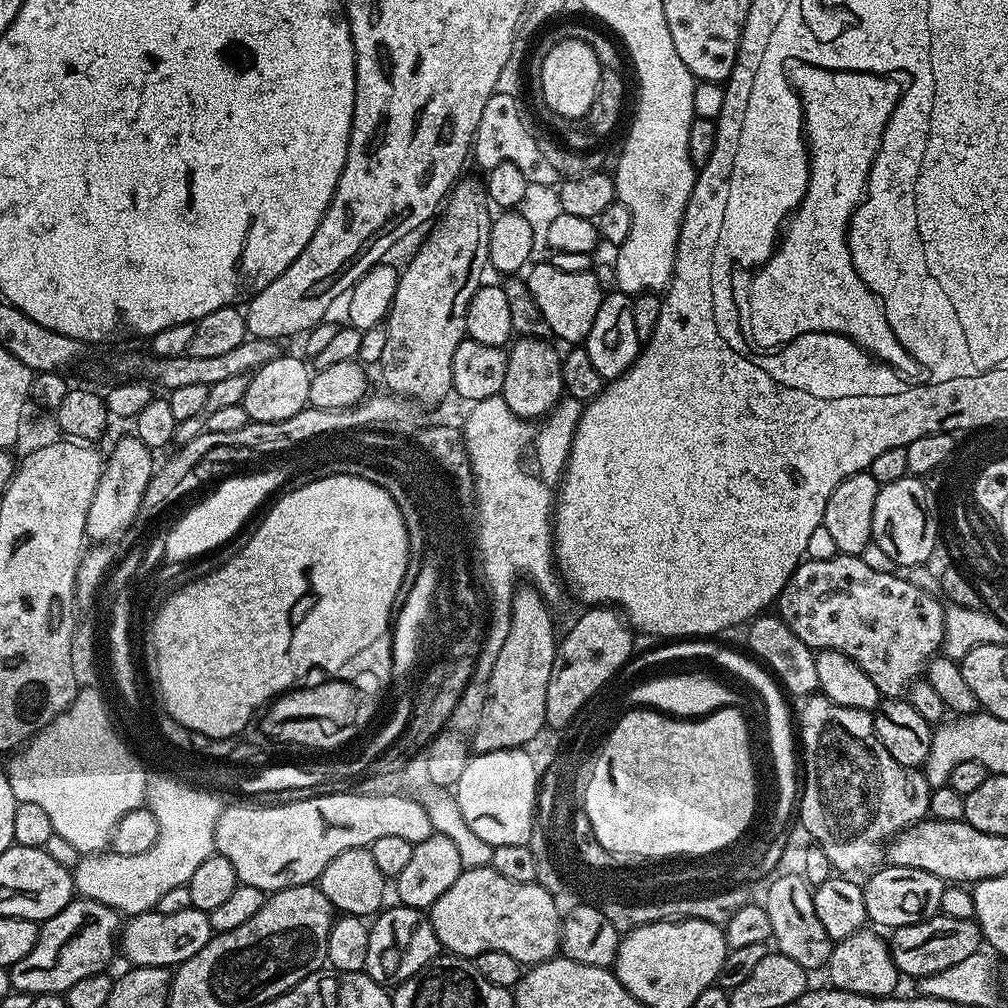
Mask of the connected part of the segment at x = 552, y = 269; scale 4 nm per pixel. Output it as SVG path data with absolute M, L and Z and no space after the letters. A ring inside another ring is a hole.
M550 262L535 264L527 269L526 281L534 302L538 302L538 310L542 310L542 318L546 318L557 341L565 340L568 346L579 345L590 334L590 326L594 326L598 306L602 306L606 295L605 289L600 289L600 280L595 276L595 271L571 272L558 270L558 266Z

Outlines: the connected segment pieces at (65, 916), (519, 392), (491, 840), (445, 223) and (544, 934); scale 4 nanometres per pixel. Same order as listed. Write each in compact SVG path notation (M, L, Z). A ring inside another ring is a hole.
M73 898L65 908L58 910L58 914L54 914L54 918L40 924L38 942L34 944L34 950L30 950L30 954L26 954L26 958L14 962L8 969L13 989L17 992L33 994L37 992L61 994L67 992L70 986L74 986L74 982L86 978L91 972L102 972L109 967L107 964L111 962L112 955L117 955L118 937L121 931L121 913L114 911L110 906L102 906L102 902Z
M526 336L517 339L507 349L506 382L502 395L506 406L510 406L510 410L514 410L514 414L518 414L523 420L539 421L547 417L565 395L560 365L562 356L559 351L556 353L555 343L548 343L552 342L544 338Z
M524 748L475 753L462 770L462 774L456 778L454 795L466 824L482 838L483 842L497 848L528 844L531 841L534 817L538 812L538 775L533 763L530 762L530 754Z
M479 179L456 181L446 203L444 217L436 233L421 246L416 257L400 274L392 308L383 325L386 350L378 371L397 396L432 404L452 392L450 366L454 350L466 339L466 310L470 298L482 283L484 268L489 267L490 226L494 219L488 194ZM489 212L489 213L488 213Z
M492 867L465 868L459 878L427 909L428 921L434 926L441 949L451 955L474 958L486 950L503 950L510 958L518 958L521 966L541 964L560 952L561 909L556 909L556 900L542 886L543 883L523 884L502 878Z

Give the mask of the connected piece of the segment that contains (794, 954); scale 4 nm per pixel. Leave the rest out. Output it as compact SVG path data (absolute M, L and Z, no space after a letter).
M803 875L780 876L768 888L768 893L762 897L766 914L770 914L770 930L775 947L786 958L794 958L798 966L815 970L823 969L832 953L833 941L826 934L822 922L818 922L818 913L814 911L812 888Z

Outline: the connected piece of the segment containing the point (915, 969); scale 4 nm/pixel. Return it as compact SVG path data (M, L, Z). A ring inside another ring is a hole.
M937 914L910 926L893 928L887 942L894 966L904 978L919 978L950 970L950 966L958 966L958 962L970 958L970 954L981 951L982 948L980 928L976 925L975 919L950 918L943 914Z

